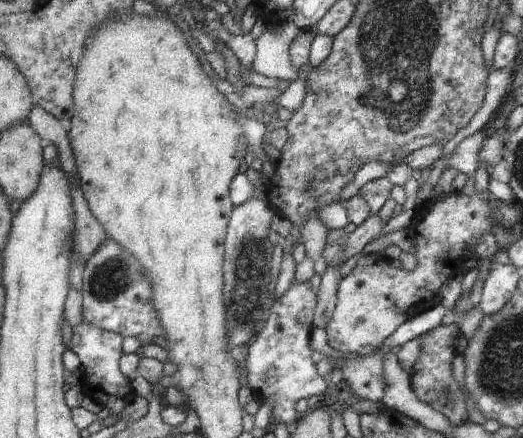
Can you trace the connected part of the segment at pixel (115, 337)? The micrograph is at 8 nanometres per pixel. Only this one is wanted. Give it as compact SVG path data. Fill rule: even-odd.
M84 322L78 327L73 327L72 330L70 348L81 362L80 369L83 371L83 377L85 378L86 391L98 403L110 409L115 416L110 420L116 421L134 398L132 381L120 371L120 357L124 355L122 351L124 336L121 333L106 330L90 322Z

